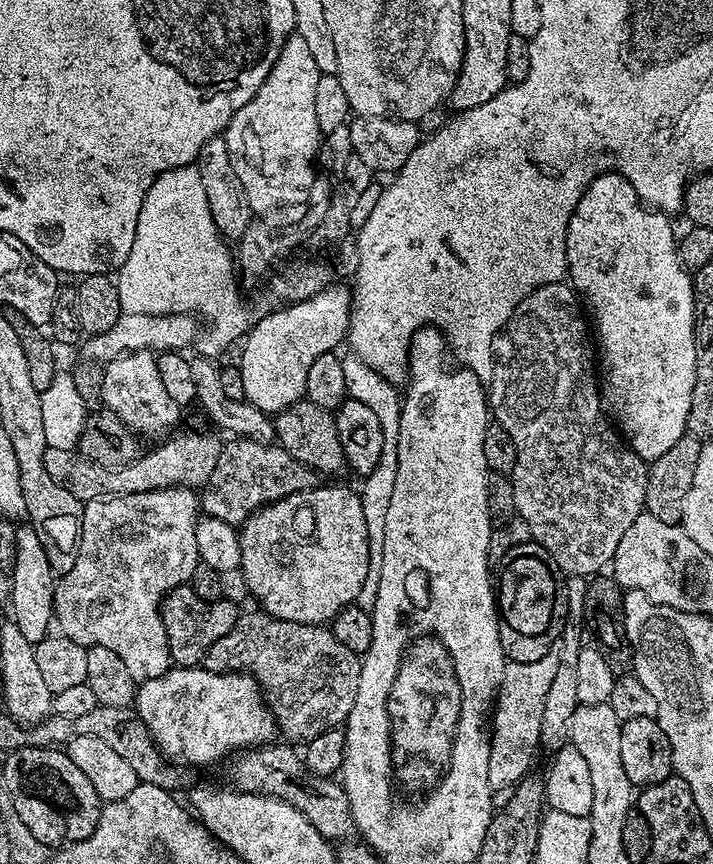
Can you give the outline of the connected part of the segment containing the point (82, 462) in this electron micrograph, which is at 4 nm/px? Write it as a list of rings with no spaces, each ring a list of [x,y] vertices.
[[[212,431],[213,433],[179,432],[157,443],[160,445],[153,452],[145,451],[134,462],[122,466],[92,464],[80,455],[79,451],[49,447],[44,455],[46,474],[50,474],[50,478],[54,478],[58,486],[70,490],[70,494],[74,494],[74,498],[82,502],[96,502],[101,498],[129,496],[163,488],[203,489],[204,484],[210,482],[210,473],[214,470],[214,466],[218,466],[218,454],[222,447],[222,440],[215,436],[217,435],[215,431]]]

